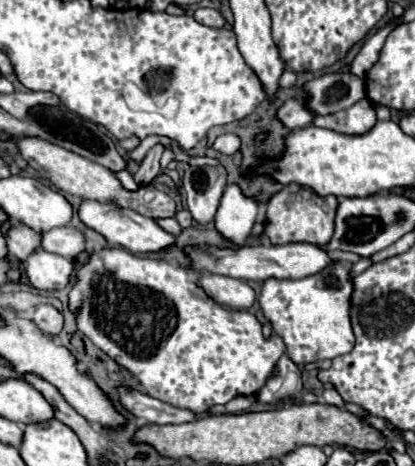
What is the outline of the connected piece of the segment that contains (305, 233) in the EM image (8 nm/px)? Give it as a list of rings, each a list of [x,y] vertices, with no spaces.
[[[288,184],[278,190],[266,206],[266,228],[264,234],[272,244],[290,244],[290,242],[308,242],[324,248],[334,232],[334,214],[338,200],[336,196],[318,196],[314,190],[300,184]]]

